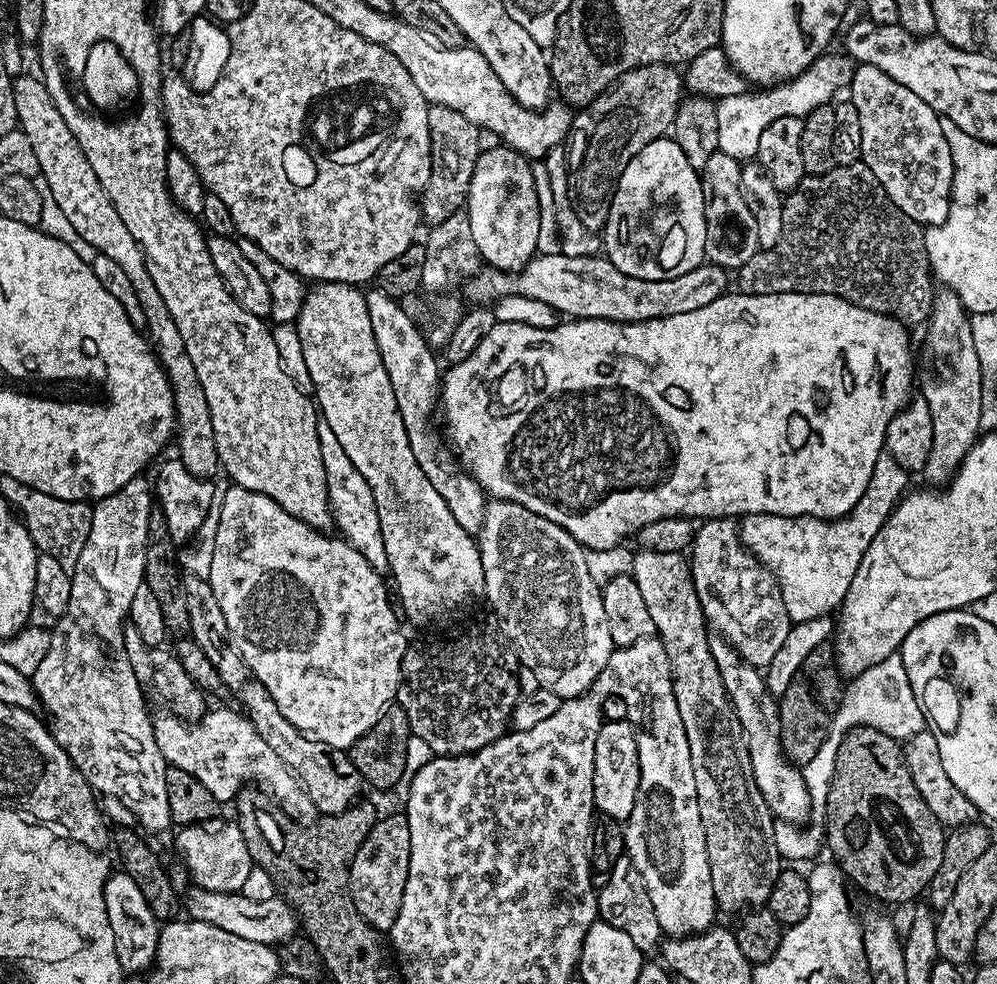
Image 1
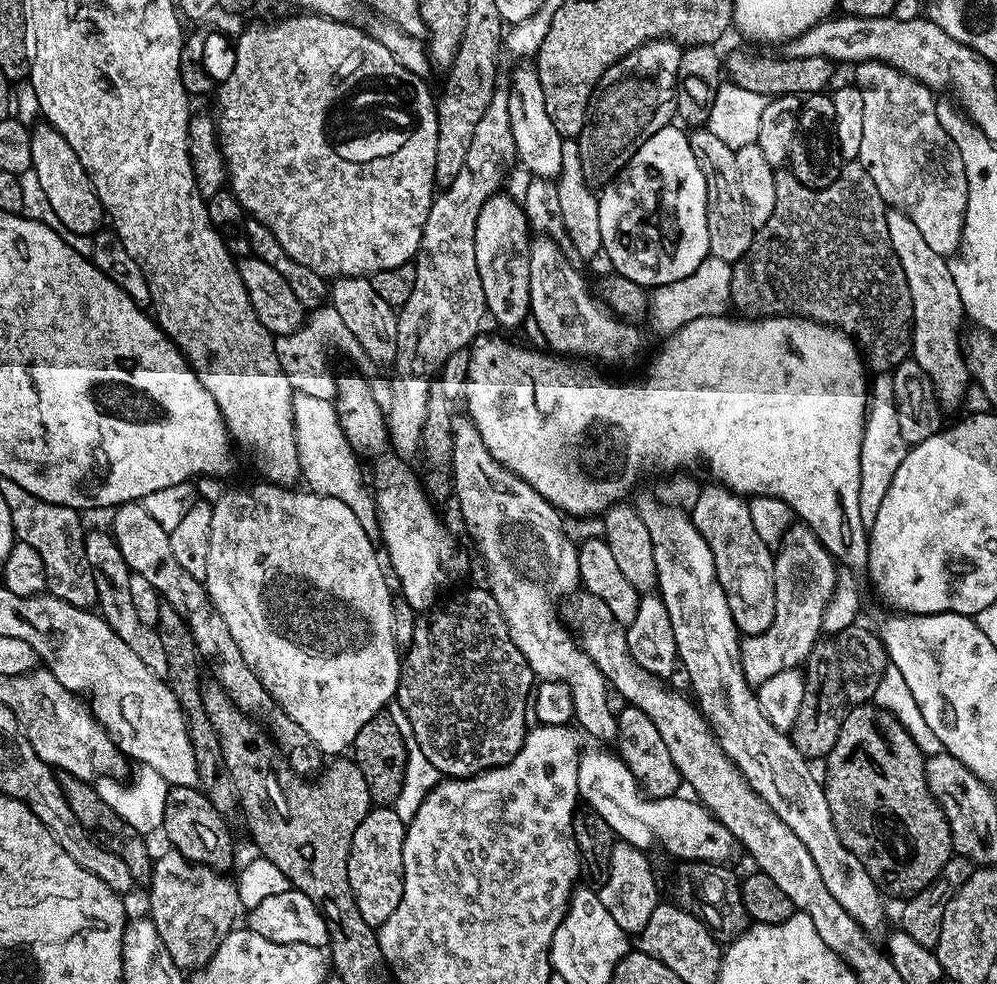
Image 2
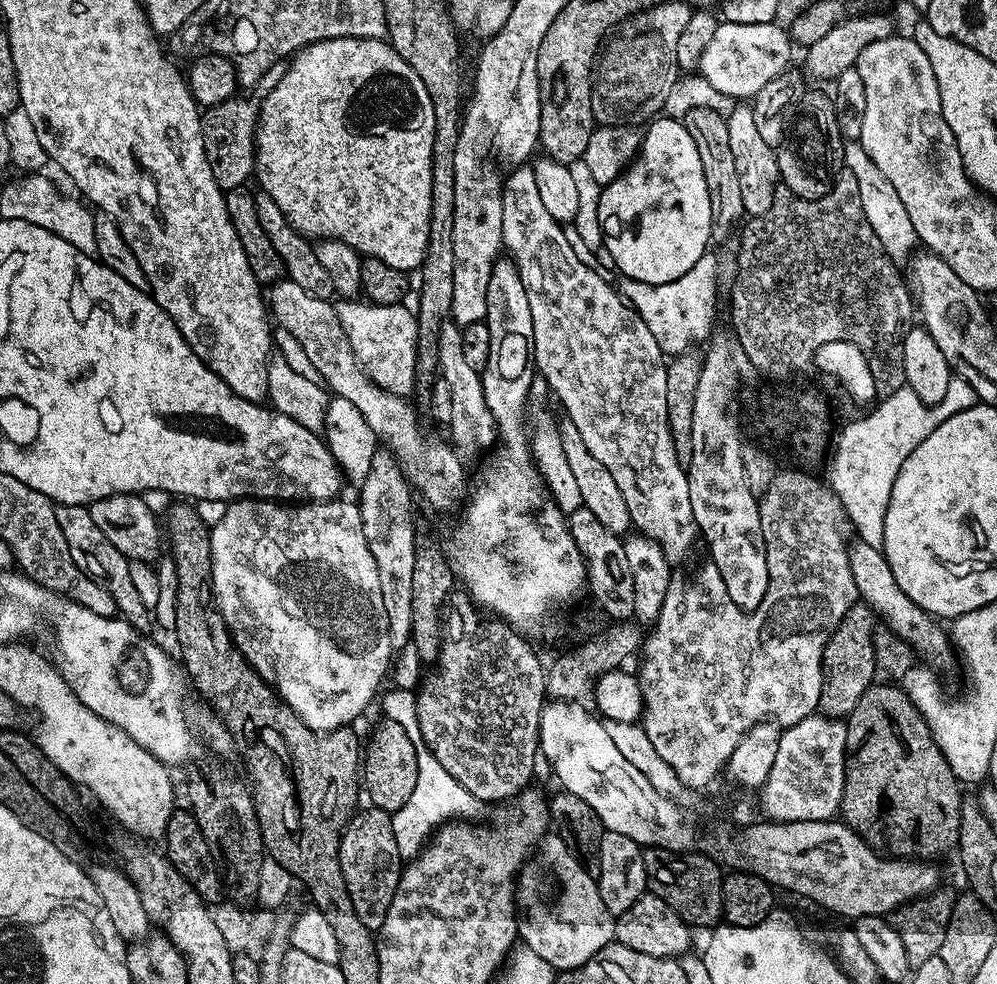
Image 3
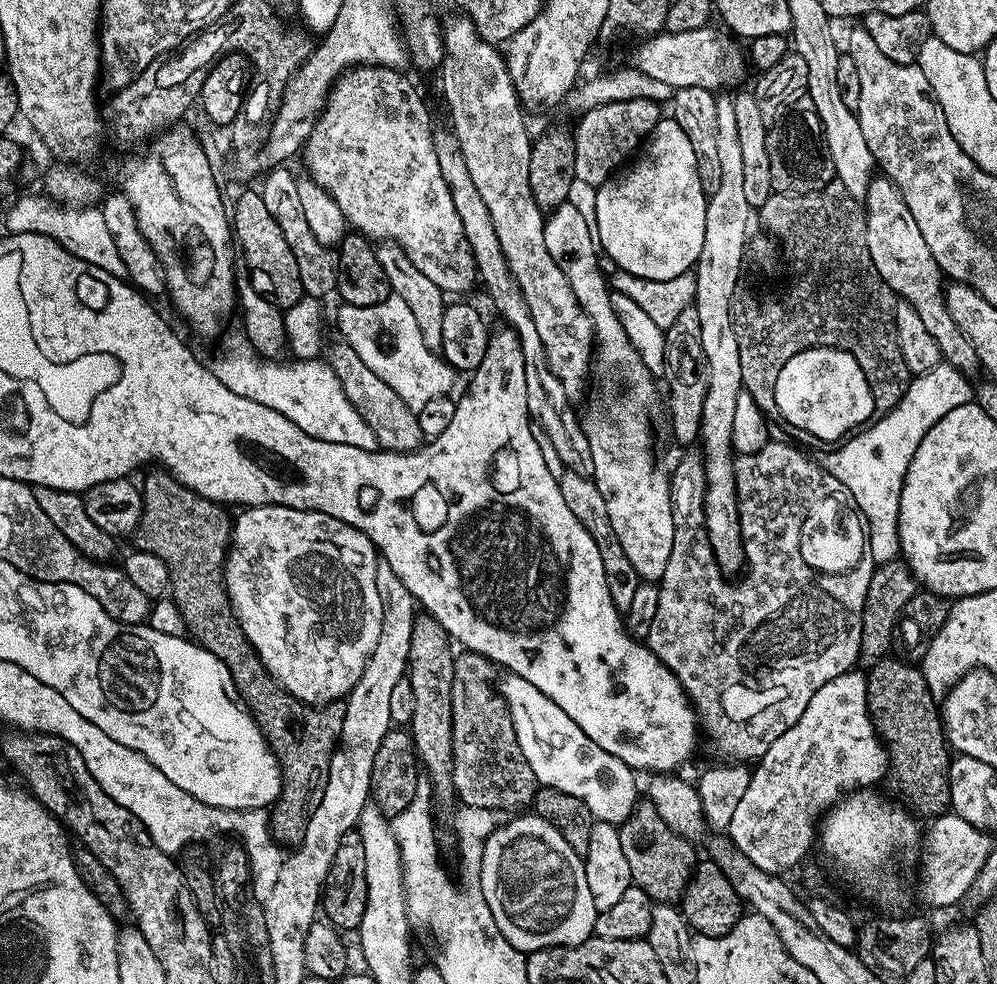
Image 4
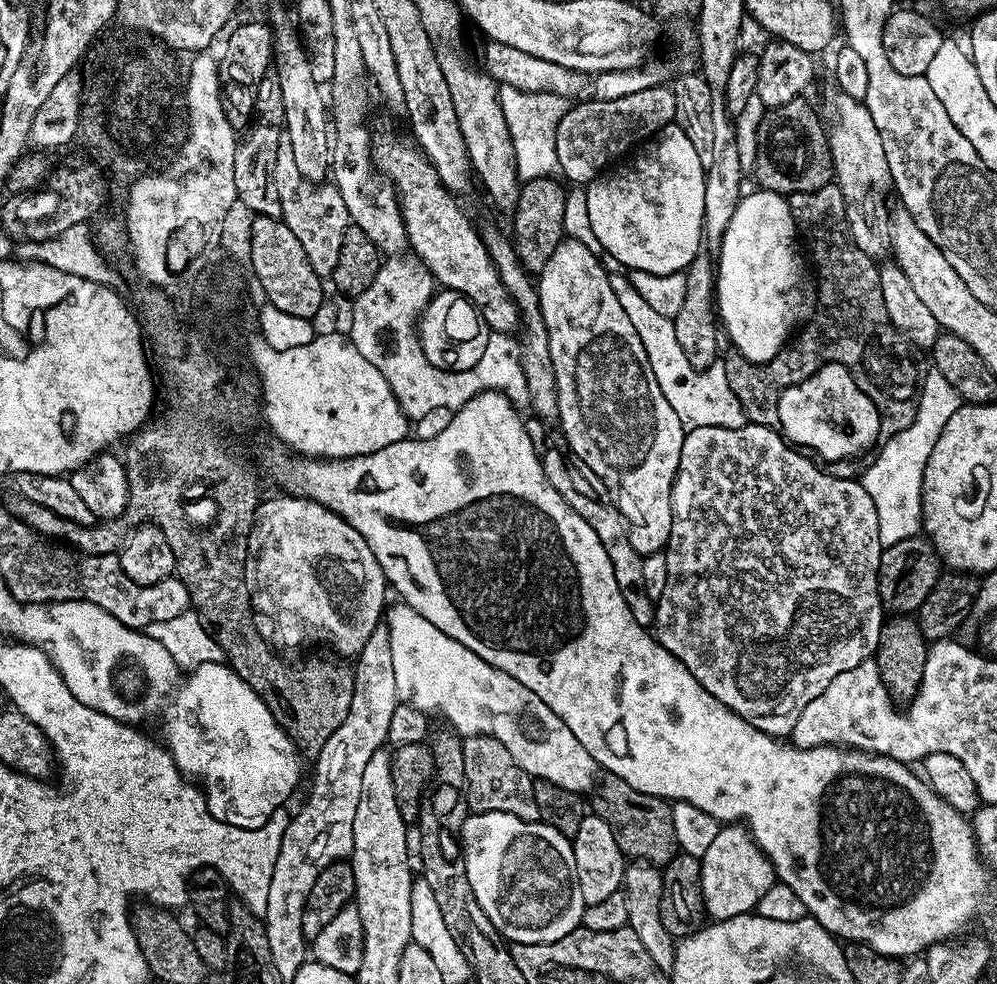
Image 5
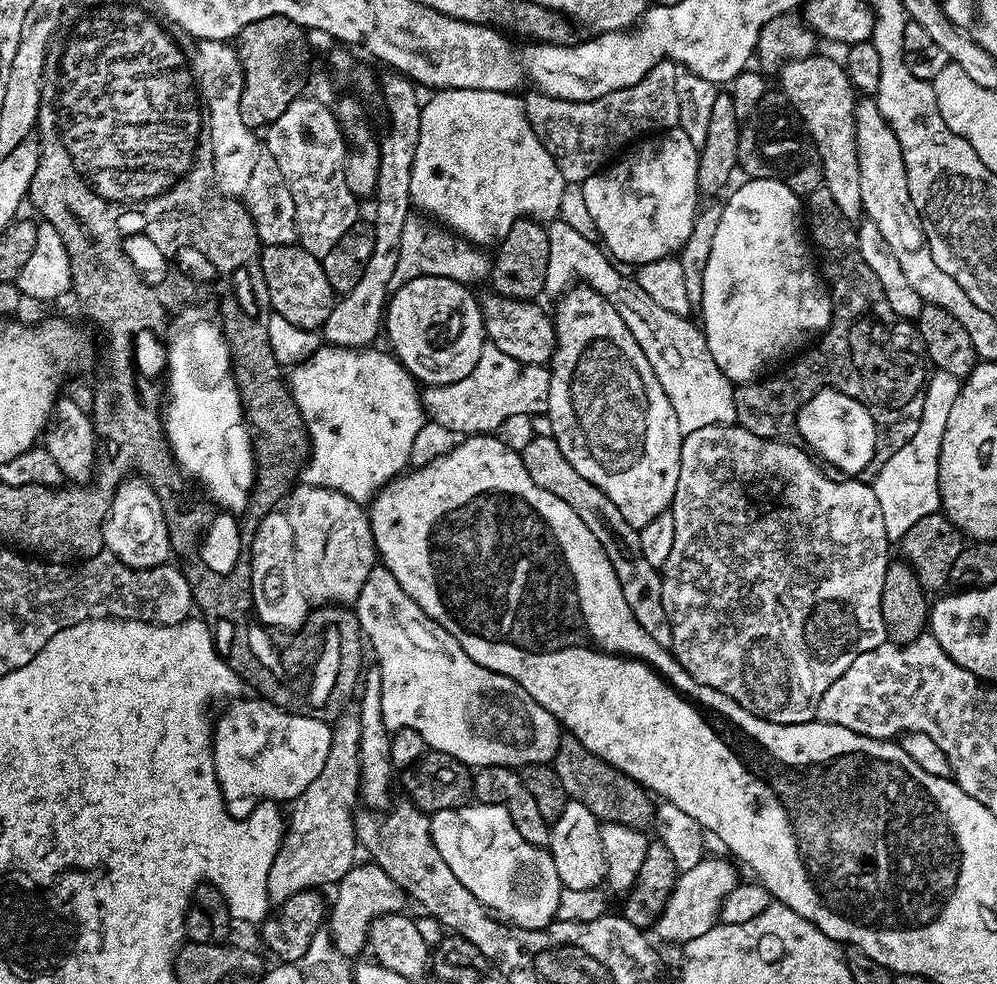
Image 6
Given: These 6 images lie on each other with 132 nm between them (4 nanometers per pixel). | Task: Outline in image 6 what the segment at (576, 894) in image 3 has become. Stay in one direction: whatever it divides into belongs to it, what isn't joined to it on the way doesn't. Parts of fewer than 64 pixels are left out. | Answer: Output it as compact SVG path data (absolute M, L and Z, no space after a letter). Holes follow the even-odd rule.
M469 802L462 808L438 810L431 813L430 817L432 821L432 841L434 842L434 846L438 846L438 854L442 854L442 859L446 861L446 866L450 866L450 870L454 870L454 878L458 878L458 882L462 882L462 886L466 886L466 890L470 890L470 894L474 894L474 898L478 898L478 902L482 902L485 908L491 910L497 917L503 918L507 923L516 924L520 928L545 928L545 926L556 919L562 885L558 876L558 866L554 864L551 851L539 844L526 842L526 838L522 838L522 834L518 834L514 822L510 818L510 814L504 809L502 804Z

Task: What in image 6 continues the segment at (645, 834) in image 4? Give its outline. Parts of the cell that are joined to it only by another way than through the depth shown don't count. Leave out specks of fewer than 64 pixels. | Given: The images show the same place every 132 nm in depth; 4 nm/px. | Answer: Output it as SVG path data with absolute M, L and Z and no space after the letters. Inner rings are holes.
M572 734L568 735L561 739L554 761L556 773L558 778L562 778L562 786L568 797L582 802L582 806L586 806L586 810L593 812L596 819L601 822L625 824L641 830L647 829L647 824L649 827L654 820L653 797L641 788L636 780L631 780L626 774L610 766L607 760L598 758L598 754L594 754L583 739Z

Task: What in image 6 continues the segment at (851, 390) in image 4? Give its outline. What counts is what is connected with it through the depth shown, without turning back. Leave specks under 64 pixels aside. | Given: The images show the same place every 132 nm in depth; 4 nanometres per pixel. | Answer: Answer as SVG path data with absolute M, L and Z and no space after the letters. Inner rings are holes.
M821 388L817 398L809 401L807 408L802 411L799 437L802 440L804 438L803 443L811 451L816 450L828 463L840 470L841 475L850 478L861 475L875 459L879 436L862 403L833 388Z

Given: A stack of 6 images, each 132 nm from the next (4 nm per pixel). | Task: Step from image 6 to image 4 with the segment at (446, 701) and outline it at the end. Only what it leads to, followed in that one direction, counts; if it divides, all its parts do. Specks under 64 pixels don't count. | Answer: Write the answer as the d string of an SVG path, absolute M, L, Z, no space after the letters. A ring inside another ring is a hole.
M505 676L504 681L499 681L498 692L504 697L518 746L522 746L522 754L526 762L530 762L530 770L534 770L537 781L545 788L563 790L586 802L593 821L617 826L623 824L627 816L636 811L637 773L614 758L614 754L606 754L598 742L586 738L578 722L574 722L558 702L546 698L542 688L530 686L526 678Z

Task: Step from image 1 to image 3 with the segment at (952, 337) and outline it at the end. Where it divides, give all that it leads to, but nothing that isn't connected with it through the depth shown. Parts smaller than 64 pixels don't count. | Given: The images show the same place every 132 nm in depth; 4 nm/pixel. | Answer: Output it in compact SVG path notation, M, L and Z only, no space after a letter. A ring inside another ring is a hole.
M859 142L845 143L844 168L850 174L854 174L854 182L858 182L862 214L870 230L874 230L878 242L882 242L885 254L898 266L907 265L910 257L917 251L918 241L914 222L910 222L910 214L906 214L906 206L902 206L902 198L898 198L893 184L888 181L886 174L882 174L882 170L878 170L878 166L874 166L874 162L870 162L870 154L866 154Z

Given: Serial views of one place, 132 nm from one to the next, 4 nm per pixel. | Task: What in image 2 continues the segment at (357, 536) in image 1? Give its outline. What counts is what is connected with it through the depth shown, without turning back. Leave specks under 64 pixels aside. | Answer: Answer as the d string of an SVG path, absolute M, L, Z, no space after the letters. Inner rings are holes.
M293 391L292 405L296 411L296 441L300 454L302 480L307 491L317 492L326 498L338 498L354 510L354 518L362 522L362 530L375 537L379 531L376 514L376 497L364 485L364 472L360 469L358 453L342 430L340 416L336 413L335 403L331 400L314 398L313 395Z

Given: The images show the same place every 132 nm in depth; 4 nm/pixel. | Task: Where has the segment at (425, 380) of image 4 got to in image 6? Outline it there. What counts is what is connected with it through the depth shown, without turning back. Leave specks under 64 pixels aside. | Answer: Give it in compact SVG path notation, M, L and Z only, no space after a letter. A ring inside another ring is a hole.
M416 214L410 215L402 230L401 250L398 253L397 269L394 270L392 284L399 286L406 280L419 276L445 276L460 284L475 285L475 280L489 279L492 271L492 260L487 251L473 246L468 240L445 230L443 227L431 228L419 220ZM488 342L478 358L478 366L469 376L453 384L425 387L422 399L429 421L446 426L457 434L492 434L515 416L531 418L547 413L550 371L543 364L524 365Z

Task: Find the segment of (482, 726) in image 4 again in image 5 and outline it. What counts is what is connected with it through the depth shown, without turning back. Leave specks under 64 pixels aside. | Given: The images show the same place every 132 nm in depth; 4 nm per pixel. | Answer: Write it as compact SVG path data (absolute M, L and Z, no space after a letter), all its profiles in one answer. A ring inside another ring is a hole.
M477 734L464 740L464 783L469 805L494 806L495 811L509 812L520 820L539 821L540 811L534 802L532 782L533 777L514 762L510 750L492 736Z

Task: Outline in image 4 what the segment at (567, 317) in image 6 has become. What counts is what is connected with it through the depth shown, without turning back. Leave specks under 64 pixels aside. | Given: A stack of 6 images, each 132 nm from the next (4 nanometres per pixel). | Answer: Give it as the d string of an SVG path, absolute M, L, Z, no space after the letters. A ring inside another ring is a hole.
M562 203L547 213L544 222L546 250L566 274L574 290L574 298L592 323L594 333L594 359L590 365L590 380L596 383L596 393L588 404L588 417L583 417L584 433L590 442L590 458L594 458L594 470L591 477L596 481L602 498L606 498L606 510L610 513L610 526L630 558L641 581L659 582L666 574L666 562L670 562L670 550L674 550L674 514L672 513L672 493L669 481L660 472L656 472L656 460L652 457L652 407L656 404L656 384L654 374L640 360L639 352L627 337L622 323L611 305L610 286L604 281L604 272L596 261L598 241L592 224L586 223L582 214L574 210L570 203Z

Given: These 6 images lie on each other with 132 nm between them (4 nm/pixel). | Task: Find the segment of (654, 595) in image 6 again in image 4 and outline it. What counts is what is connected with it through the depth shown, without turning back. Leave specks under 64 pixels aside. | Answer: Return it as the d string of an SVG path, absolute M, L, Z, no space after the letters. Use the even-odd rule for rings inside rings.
M565 471L559 477L562 498L566 498L566 506L586 526L590 538L598 546L598 554L602 554L602 570L606 570L606 590L610 590L612 604L616 608L626 610L634 599L634 593L642 583L640 575L630 566L630 558L626 558L626 550L622 550L622 542L618 542L618 534L614 534L614 526L610 526L610 513L606 510L606 498L598 490L596 481L591 476L583 476L577 472Z

